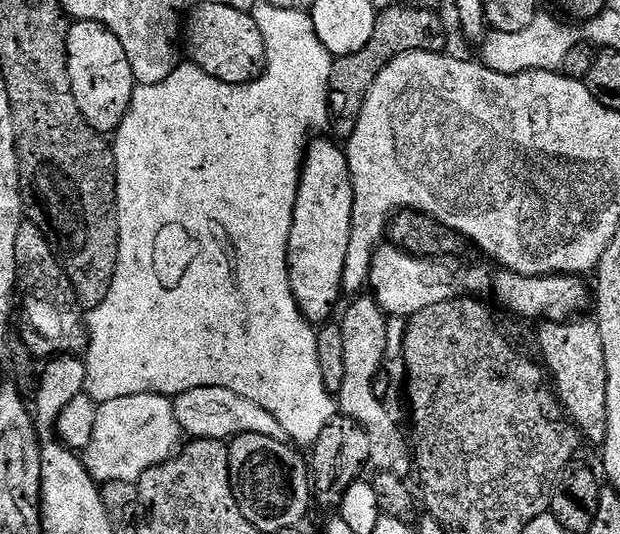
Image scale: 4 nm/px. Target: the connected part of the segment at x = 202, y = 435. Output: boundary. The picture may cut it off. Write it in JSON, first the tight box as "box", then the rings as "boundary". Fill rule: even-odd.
{"box":[172,387,288,443],"boundary":[[[194,387],[194,391],[177,395],[172,406],[181,430],[192,439],[218,439],[228,443],[233,437],[243,433],[257,433],[270,439],[288,441],[286,431],[282,431],[282,423],[278,423],[278,419],[274,419],[270,411],[258,407],[258,403],[245,399],[243,395],[226,391],[226,387]]]}

